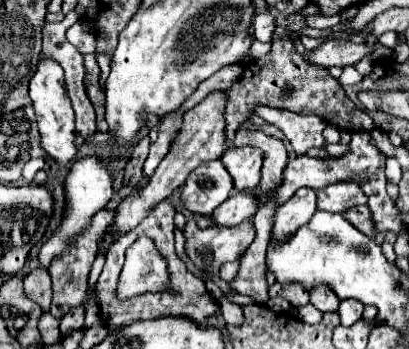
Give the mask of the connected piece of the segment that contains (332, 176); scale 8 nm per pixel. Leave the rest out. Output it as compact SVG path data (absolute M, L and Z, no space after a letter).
M356 132L356 134L352 136L350 148L352 148L352 152L350 152L348 156L342 156L342 158L320 160L320 158L310 158L310 156L298 156L298 158L288 160L288 164L286 164L286 168L284 168L284 174L282 174L282 184L280 184L276 190L272 190L272 192L264 192L264 190L258 190L258 188L254 190L254 196L256 196L258 204L262 206L262 204L266 204L268 200L272 200L272 202L276 202L276 204L284 204L284 202L286 202L288 198L292 198L292 194L294 194L298 188L302 188L302 186L318 190L318 188L322 188L322 186L330 186L330 184L342 182L342 180L346 180L346 178L354 178L354 182L360 184L360 176L362 176L362 174L364 174L364 176L366 176L366 174L372 174L378 166L384 166L384 162L386 162L386 156L378 152L378 148L370 142L370 134L366 134L366 132Z

